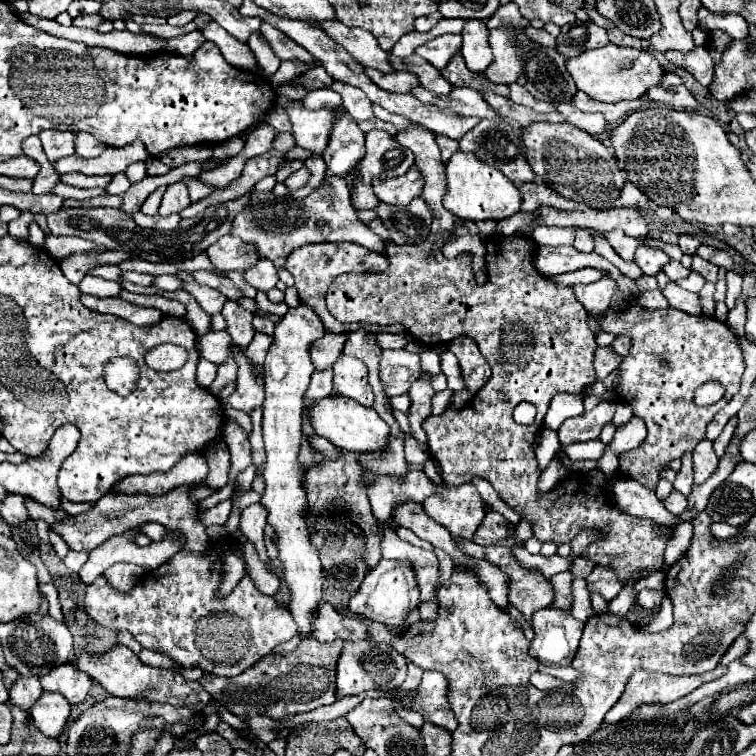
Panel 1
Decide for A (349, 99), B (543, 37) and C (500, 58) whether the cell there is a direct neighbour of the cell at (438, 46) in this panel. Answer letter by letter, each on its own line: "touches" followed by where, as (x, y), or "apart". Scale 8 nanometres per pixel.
A: apart
B: apart
C: apart

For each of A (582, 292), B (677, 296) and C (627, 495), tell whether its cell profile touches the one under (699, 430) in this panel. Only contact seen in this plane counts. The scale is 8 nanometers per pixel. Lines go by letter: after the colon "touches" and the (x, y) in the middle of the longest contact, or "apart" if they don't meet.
A: touches (602, 313)
B: touches (686, 312)
C: touches (637, 482)

